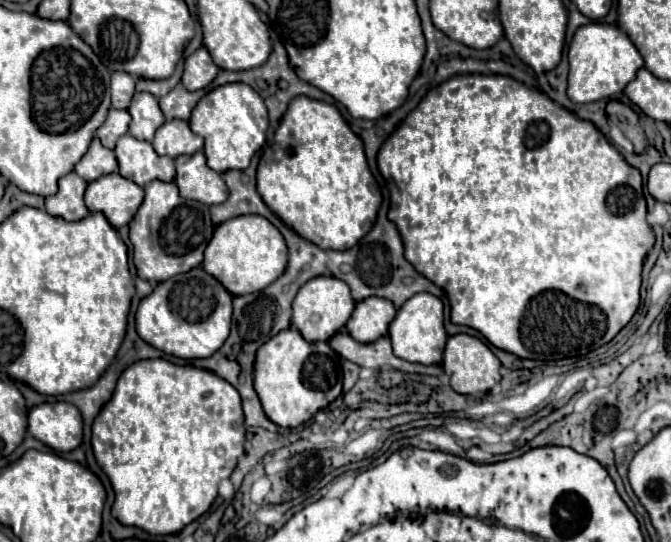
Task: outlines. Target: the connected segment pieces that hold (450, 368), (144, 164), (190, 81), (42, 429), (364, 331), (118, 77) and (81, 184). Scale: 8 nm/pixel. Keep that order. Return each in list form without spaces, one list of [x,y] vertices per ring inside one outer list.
[[[464,333],[448,337],[442,367],[444,367],[444,373],[450,377],[454,391],[458,391],[462,395],[484,395],[500,381],[498,357],[478,337],[464,335]]]
[[[122,135],[116,141],[114,153],[118,159],[120,175],[134,181],[140,187],[154,179],[172,181],[176,175],[174,159],[158,155],[150,141],[140,141],[132,135]]]
[[[206,47],[196,49],[184,63],[184,75],[182,75],[182,85],[188,91],[196,91],[196,89],[204,89],[206,85],[212,83],[212,79],[216,77],[218,67],[214,65],[214,61],[210,59],[210,53],[206,51]]]
[[[66,401],[36,405],[28,413],[28,433],[56,451],[72,451],[82,443],[82,415]]]
[[[370,297],[356,303],[346,329],[360,343],[370,343],[388,333],[388,325],[396,315],[396,307],[382,297]]]
[[[124,71],[112,73],[112,107],[114,109],[128,109],[130,99],[134,95],[136,79]]]
[[[74,171],[64,175],[58,181],[58,193],[52,197],[46,197],[46,211],[52,217],[60,217],[66,221],[78,221],[84,219],[90,211],[84,205],[84,191],[86,181],[78,177]]]

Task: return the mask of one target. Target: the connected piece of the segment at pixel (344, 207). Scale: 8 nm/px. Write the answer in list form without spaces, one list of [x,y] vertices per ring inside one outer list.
[[[306,95],[292,99],[286,115],[280,119],[280,125],[270,145],[266,145],[260,157],[260,165],[256,171],[256,187],[264,203],[292,231],[296,231],[302,239],[318,245],[320,249],[354,247],[362,239],[362,235],[366,235],[366,231],[370,231],[370,227],[374,225],[382,201],[376,179],[368,169],[360,137],[352,133],[352,129],[334,105],[310,99]]]

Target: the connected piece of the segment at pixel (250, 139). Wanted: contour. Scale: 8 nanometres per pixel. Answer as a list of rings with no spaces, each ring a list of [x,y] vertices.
[[[226,83],[226,85],[220,85],[216,89],[212,89],[210,93],[206,93],[198,101],[198,105],[194,107],[192,117],[190,117],[190,129],[196,135],[204,137],[204,153],[206,153],[210,169],[214,169],[218,173],[224,173],[224,171],[230,171],[230,169],[246,169],[250,165],[252,155],[266,141],[268,113],[264,113],[264,103],[262,103],[260,95],[250,85],[246,85],[246,83]]]

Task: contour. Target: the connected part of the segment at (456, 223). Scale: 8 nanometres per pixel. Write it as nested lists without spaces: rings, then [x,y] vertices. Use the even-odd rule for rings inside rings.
[[[460,74],[430,89],[414,111],[386,139],[378,153],[378,169],[390,191],[388,219],[398,227],[404,241],[404,255],[414,269],[442,287],[452,307],[452,321],[480,331],[494,347],[514,353],[520,359],[556,361],[580,357],[606,345],[636,313],[640,303],[640,273],[654,235],[646,223],[646,201],[640,171],[630,167],[604,133],[586,119],[570,113],[546,93],[498,74]]]

